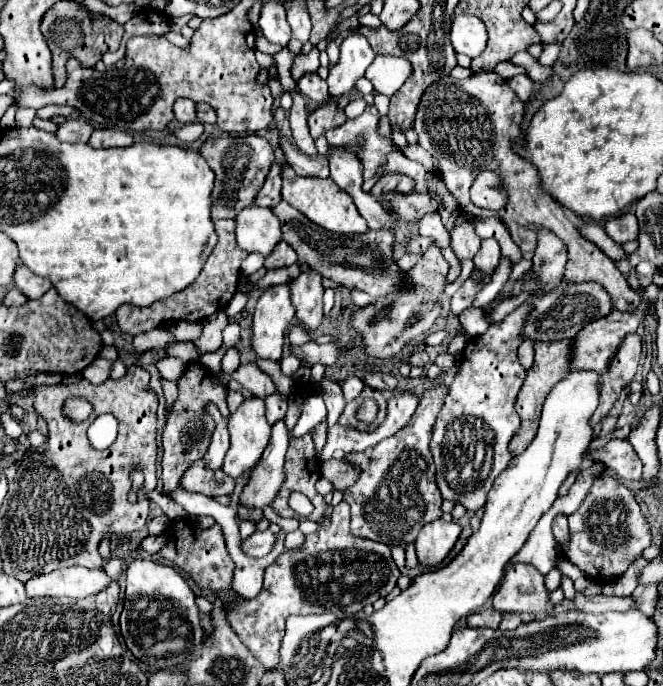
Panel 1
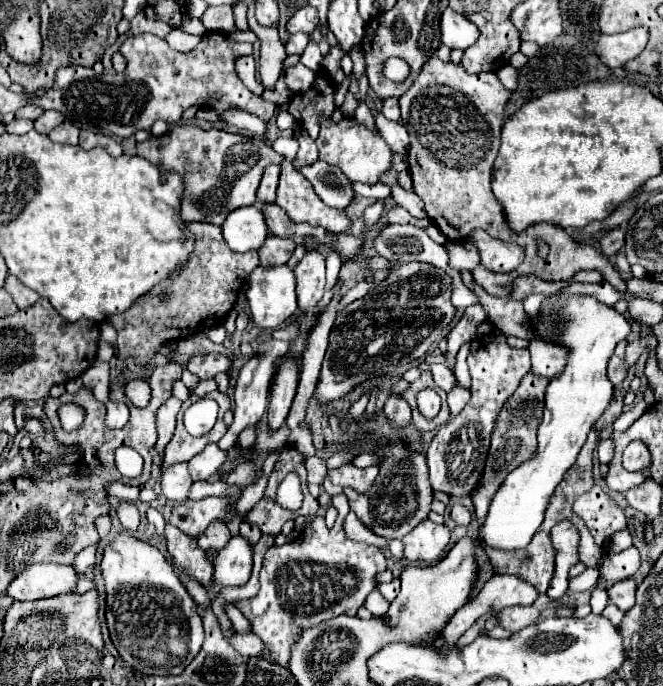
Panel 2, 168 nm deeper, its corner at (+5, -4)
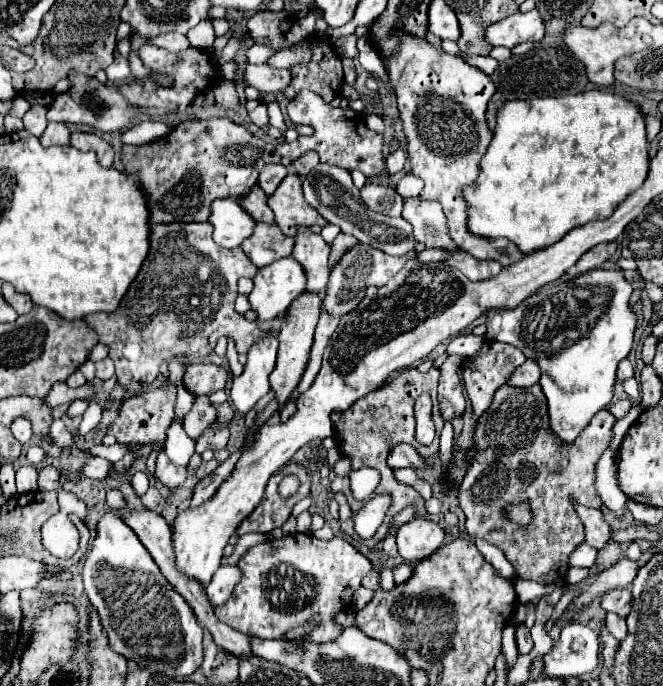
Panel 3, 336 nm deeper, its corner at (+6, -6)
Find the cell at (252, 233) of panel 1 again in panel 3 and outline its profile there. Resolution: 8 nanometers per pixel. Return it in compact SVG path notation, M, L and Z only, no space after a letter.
M215 200L209 222L213 224L213 240L223 248L237 248L253 234L255 220L237 200Z

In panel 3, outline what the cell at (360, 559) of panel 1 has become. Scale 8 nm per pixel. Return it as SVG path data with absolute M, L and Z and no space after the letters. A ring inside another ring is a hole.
M291 534L281 540L265 540L263 544L257 544L251 548L237 566L243 572L241 582L233 590L231 598L215 608L215 614L221 622L229 624L231 628L243 632L243 634L257 634L261 638L269 640L293 640L297 646L303 642L315 642L325 644L333 638L339 638L343 632L343 626L335 622L335 616L351 606L353 594L361 588L361 580L373 570L373 564L367 556L363 556L347 538L335 536L333 540L319 540L311 534ZM313 616L319 616L319 626L313 626L311 632L299 636L299 638L287 638L285 634L297 626L307 626Z

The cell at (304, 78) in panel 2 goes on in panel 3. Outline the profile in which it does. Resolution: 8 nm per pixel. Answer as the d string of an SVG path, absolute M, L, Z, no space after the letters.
M249 64L243 78L247 80L249 86L255 86L259 92L269 92L269 94L285 92L293 80L289 70L279 70L267 64L261 64L261 66Z

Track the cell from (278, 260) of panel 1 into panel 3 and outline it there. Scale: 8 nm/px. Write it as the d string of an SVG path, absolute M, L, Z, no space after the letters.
M257 224L255 234L249 240L245 240L245 244L241 244L245 254L257 268L263 268L279 258L291 256L293 246L295 238L285 236L277 226L269 224Z

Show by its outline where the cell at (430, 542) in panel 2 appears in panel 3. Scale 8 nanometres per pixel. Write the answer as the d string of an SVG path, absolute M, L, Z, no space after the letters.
M415 518L409 524L403 524L397 530L399 554L405 562L421 562L435 554L443 546L445 532L439 524L433 524L423 518Z

